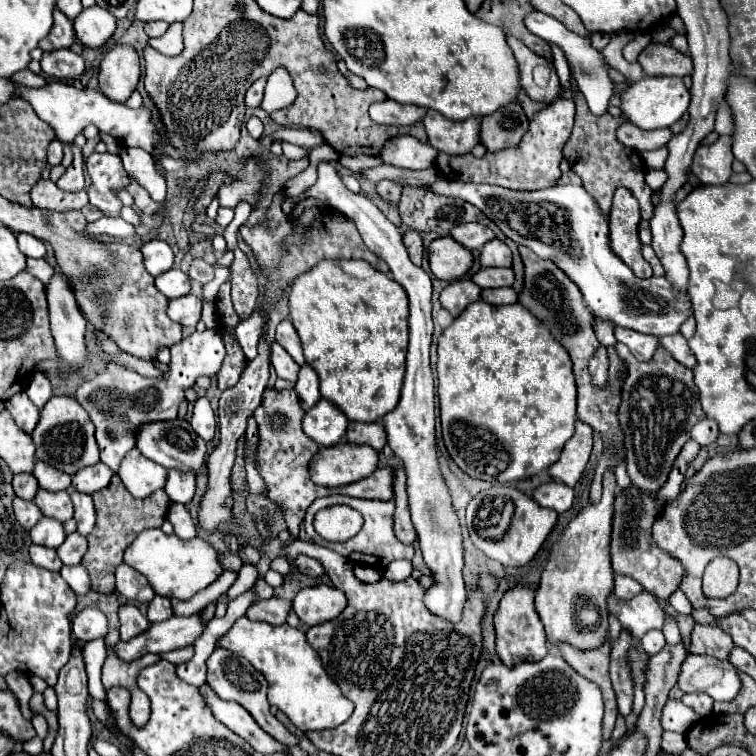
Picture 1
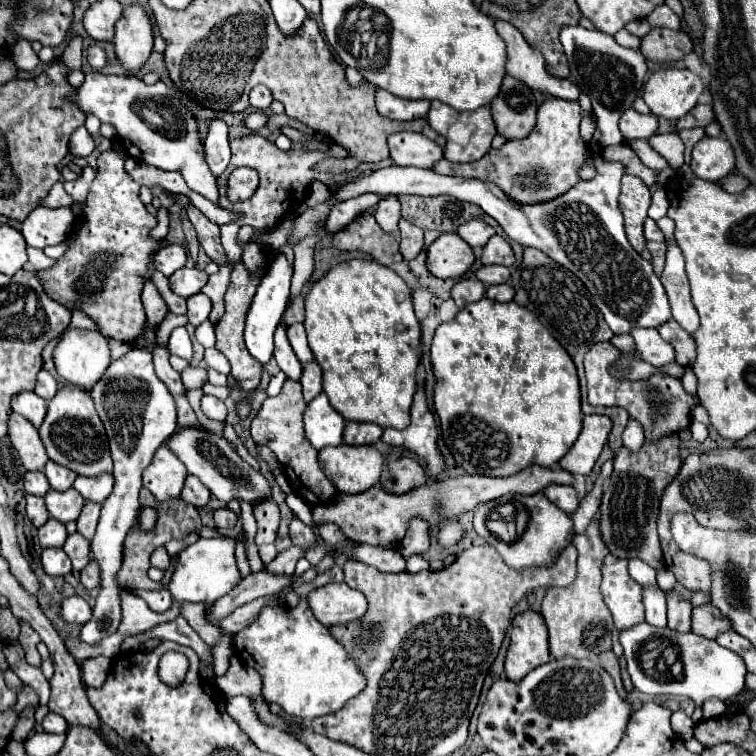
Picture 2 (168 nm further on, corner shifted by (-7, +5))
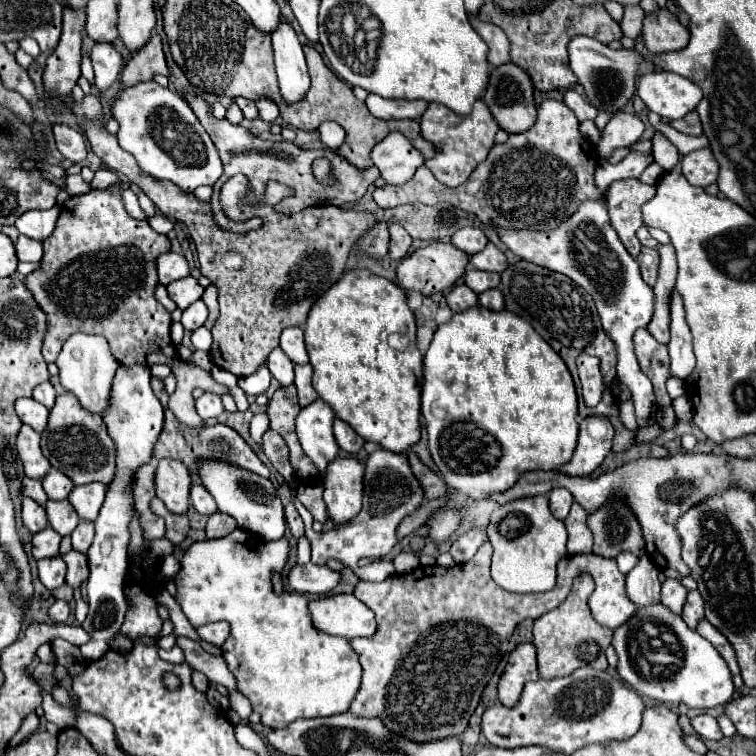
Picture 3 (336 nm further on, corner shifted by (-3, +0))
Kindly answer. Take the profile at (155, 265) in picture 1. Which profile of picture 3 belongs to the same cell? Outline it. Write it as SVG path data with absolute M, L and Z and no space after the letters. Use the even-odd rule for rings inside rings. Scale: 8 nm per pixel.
M171 251L171 253L163 253L157 259L157 271L159 271L159 283L169 285L171 281L177 281L189 275L189 263L183 255L177 255Z

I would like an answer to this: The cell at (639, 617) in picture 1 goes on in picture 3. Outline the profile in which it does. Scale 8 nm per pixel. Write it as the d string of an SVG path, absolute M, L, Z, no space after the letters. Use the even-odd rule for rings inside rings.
M483 543L481 549L469 563L455 567L427 565L417 567L411 573L397 573L387 577L381 583L359 581L355 587L355 597L363 601L369 609L373 609L377 617L377 633L373 637L353 639L351 645L359 655L363 667L363 681L357 693L357 699L351 705L351 713L365 717L379 717L391 731L401 735L409 735L409 739L439 739L449 735L461 735L473 715L483 689L487 687L491 675L495 673L503 653L499 653L499 643L507 643L519 625L525 619L537 619L543 613L559 607L567 593L571 591L571 583L577 573L589 573L595 581L595 591L589 599L591 613L595 621L603 627L617 629L629 615L633 615L635 605L625 593L625 575L617 571L615 559L605 559L595 553L587 555L569 555L559 561L559 577L557 585L545 593L511 593L501 589L489 573L493 547L491 543Z

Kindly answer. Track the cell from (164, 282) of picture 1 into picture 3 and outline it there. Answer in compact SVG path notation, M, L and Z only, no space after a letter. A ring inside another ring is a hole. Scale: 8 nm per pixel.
M191 275L185 277L185 279L169 283L167 291L169 291L169 297L177 303L179 309L187 309L191 303L201 299L201 295L203 295L203 287Z

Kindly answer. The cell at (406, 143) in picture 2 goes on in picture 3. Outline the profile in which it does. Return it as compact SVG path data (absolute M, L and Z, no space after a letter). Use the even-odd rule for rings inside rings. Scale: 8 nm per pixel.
M389 133L371 149L371 161L379 169L381 179L389 185L407 183L417 167L423 165L423 155L401 133Z

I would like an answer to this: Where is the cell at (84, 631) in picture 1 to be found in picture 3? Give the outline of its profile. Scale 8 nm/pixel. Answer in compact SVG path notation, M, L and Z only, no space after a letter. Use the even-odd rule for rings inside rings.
M55 601L49 607L49 619L53 623L65 623L67 617L69 617L69 605L67 605L67 601Z

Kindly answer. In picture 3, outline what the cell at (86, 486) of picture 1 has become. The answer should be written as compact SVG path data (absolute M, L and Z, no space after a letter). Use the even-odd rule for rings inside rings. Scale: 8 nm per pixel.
M87 483L87 485L79 485L71 491L69 495L69 503L73 505L73 509L77 511L79 519L85 521L95 521L101 509L101 503L105 499L107 487L101 483Z

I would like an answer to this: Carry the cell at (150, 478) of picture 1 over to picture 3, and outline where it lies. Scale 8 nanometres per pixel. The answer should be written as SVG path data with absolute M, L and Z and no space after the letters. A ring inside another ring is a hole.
M163 459L155 475L157 497L167 505L171 513L185 515L189 509L189 489L191 475L185 471L185 465L175 459Z

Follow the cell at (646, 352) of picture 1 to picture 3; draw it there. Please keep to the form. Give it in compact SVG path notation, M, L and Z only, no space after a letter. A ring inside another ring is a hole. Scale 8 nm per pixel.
M637 329L633 341L635 341L635 355L639 361L639 367L651 379L651 383L655 387L657 403L661 407L671 405L671 397L665 389L665 381L671 377L667 345L659 343L647 329Z

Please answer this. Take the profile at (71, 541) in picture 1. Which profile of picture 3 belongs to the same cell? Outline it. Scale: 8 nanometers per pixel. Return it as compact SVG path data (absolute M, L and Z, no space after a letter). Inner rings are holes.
M69 551L67 555L63 555L65 563L67 563L67 577L65 583L71 589L79 589L81 583L89 577L89 563L87 563L87 555L79 553L79 551Z

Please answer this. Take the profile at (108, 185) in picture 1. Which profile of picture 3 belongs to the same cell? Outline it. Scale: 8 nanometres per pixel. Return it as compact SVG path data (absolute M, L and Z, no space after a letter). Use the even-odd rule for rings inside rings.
M109 187L105 191L91 189L85 195L69 197L65 205L61 207L61 215L57 221L55 231L43 241L45 253L41 259L41 267L25 277L27 289L33 293L37 305L47 317L47 333L43 339L43 357L47 363L53 363L67 341L73 333L93 333L93 335L103 335L109 345L111 353L121 365L157 365L165 363L171 367L171 373L177 379L177 389L171 397L171 409L177 415L177 419L189 427L203 427L204 422L197 411L195 411L195 401L191 397L193 389L201 387L207 391L223 394L229 389L225 385L219 385L209 371L193 365L193 363L183 363L181 357L177 355L175 343L169 337L169 327L171 327L171 317L169 311L155 299L155 287L159 285L157 279L157 257L161 253L167 253L171 249L171 241L167 235L155 233L147 221L137 221L133 219L121 201L119 187Z

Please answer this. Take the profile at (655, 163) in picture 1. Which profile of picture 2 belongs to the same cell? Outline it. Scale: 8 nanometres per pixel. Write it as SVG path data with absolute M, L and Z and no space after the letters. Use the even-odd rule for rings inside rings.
M655 134L649 138L649 146L661 154L673 170L683 166L683 142L677 134Z

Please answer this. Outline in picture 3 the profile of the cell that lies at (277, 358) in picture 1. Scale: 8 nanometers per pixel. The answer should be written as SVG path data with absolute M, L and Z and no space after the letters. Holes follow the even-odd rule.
M275 347L267 359L267 367L271 375L279 381L279 385L291 385L293 383L293 363L287 359L287 355Z

